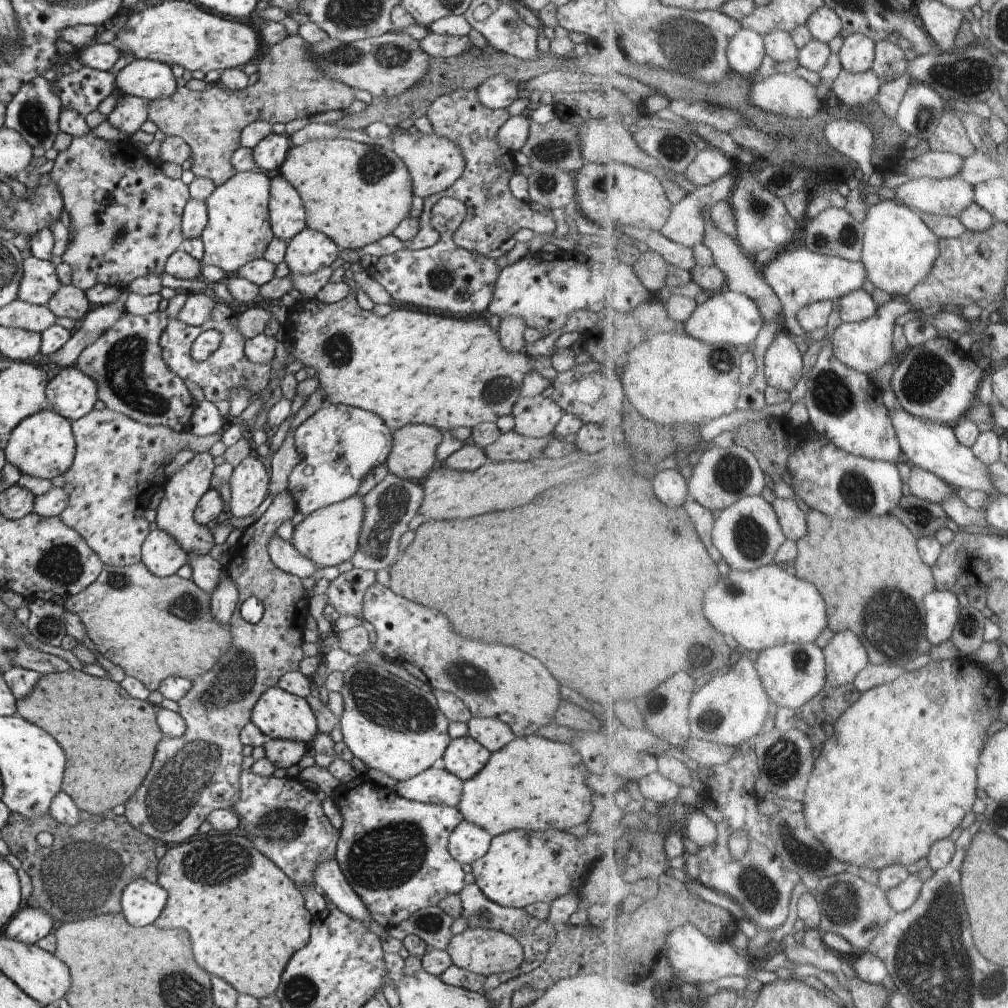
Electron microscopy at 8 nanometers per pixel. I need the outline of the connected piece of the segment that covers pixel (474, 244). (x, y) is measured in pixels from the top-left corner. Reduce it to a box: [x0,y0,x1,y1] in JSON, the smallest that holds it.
[404,88,556,255]

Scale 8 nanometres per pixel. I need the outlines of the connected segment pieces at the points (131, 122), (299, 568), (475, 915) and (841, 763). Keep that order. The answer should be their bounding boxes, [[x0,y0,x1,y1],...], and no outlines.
[[107,94,149,136],[267,534,320,578],[459,883,562,976],[804,658,1000,871]]

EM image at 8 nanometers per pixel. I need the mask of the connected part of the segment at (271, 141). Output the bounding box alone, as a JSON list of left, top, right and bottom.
[253,133,291,172]

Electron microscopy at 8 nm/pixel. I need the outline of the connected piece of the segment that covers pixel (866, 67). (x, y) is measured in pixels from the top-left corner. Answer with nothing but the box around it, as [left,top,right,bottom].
[840,33,877,73]

